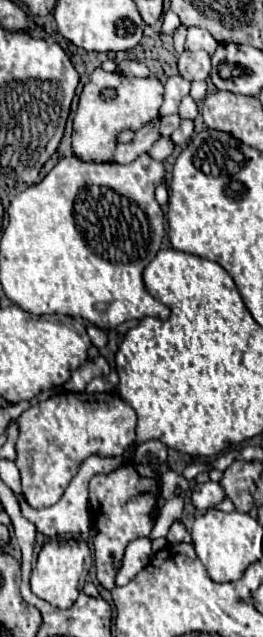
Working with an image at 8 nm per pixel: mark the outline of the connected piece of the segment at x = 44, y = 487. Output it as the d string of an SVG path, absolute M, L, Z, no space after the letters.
M67 392L67 394L57 394L51 396L29 410L21 414L21 434L17 438L17 468L19 468L22 484L22 495L33 508L47 508L53 506L69 480L73 478L75 470L79 464L89 456L89 454L123 454L128 448L135 448L136 444L137 415L135 410L123 402L117 394L101 392L101 394L85 394L85 392Z

